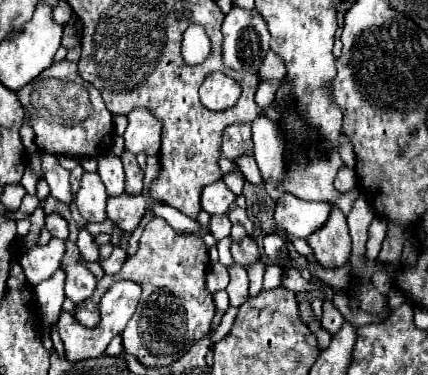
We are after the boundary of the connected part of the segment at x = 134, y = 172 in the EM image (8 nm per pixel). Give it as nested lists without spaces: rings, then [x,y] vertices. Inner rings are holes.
[[[124,150],[120,158],[122,158],[124,170],[126,170],[126,192],[130,192],[130,194],[140,194],[140,192],[142,192],[144,172],[142,172],[142,168],[140,168],[138,162],[136,162],[136,154]]]

